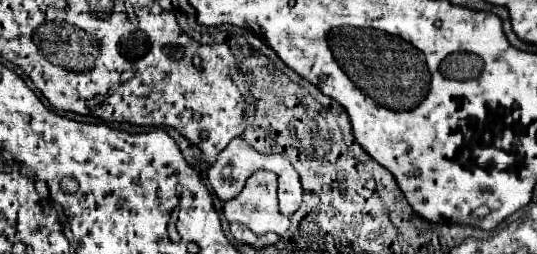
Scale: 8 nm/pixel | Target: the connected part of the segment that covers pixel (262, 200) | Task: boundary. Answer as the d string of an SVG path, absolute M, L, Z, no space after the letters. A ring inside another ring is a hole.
M257 171L246 181L240 223L250 227L254 233L272 231L278 235L290 227L290 217L284 217L278 211L274 173Z

